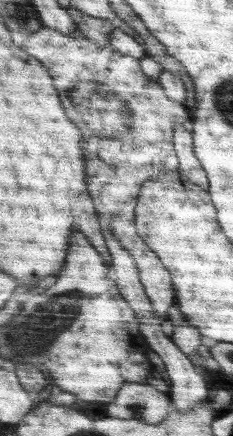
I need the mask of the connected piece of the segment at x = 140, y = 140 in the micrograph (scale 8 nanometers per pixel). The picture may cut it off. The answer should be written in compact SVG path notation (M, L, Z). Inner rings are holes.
M46 26L32 31L23 43L26 51L30 55L46 63L46 70L58 83L58 95L62 95L62 107L66 107L66 115L86 131L86 155L90 155L90 183L94 183L94 195L98 195L98 215L102 215L102 229L110 229L110 233L118 239L118 243L132 255L134 265L136 265L146 296L152 302L154 312L160 316L163 322L167 318L167 311L170 305L176 304L176 287L173 285L173 278L170 270L165 267L162 260L151 249L146 247L146 243L136 235L136 223L134 223L134 207L136 199L140 195L142 183L160 177L160 175L170 175L174 169L179 169L180 160L177 158L176 147L174 147L174 129L177 126L184 126L190 118L188 109L176 100L170 99L166 95L165 88L158 81L146 77L140 69L140 59L122 55L110 44L100 47L100 45L86 39L86 37L74 38L62 34Z

